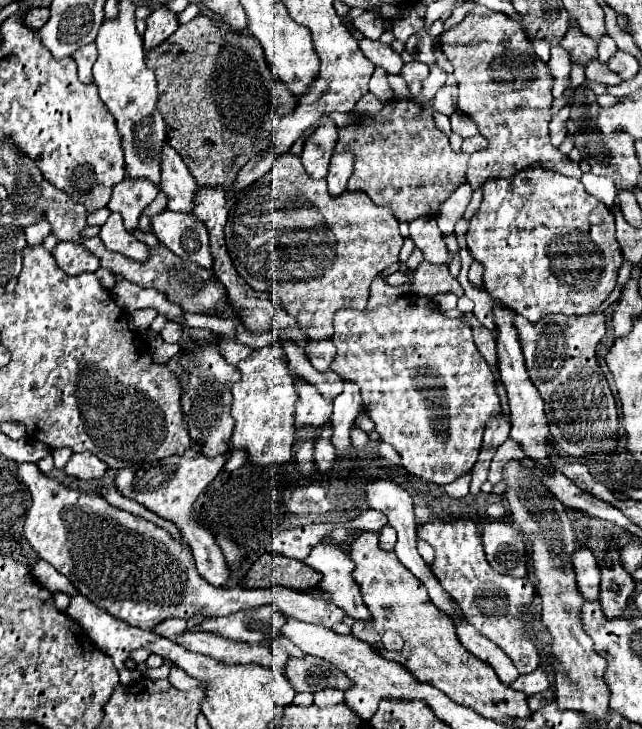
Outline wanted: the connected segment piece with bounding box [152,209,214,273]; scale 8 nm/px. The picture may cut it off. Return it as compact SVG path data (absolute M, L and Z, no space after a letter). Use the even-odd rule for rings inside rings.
M170 209L152 217L152 233L178 257L196 263L212 273L212 253L208 231L192 213L174 213Z

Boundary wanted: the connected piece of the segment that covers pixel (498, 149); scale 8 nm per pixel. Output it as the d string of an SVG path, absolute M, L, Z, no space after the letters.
M478 11L468 13L462 23L452 27L450 31L440 35L440 45L448 61L454 65L454 79L458 81L458 111L466 113L480 129L480 135L488 139L488 149L472 153L468 163L468 183L472 189L480 189L486 179L492 177L512 177L518 171L522 171L528 165L538 165L550 171L556 171L566 177L582 177L582 171L578 163L570 161L566 155L562 155L558 149L552 147L550 135L548 135L548 123L550 123L550 105L552 105L552 77L548 75L548 65L544 65L538 55L534 53L534 47L530 39L520 31L520 27L512 21L508 15L498 11L484 11L484 15L478 17Z

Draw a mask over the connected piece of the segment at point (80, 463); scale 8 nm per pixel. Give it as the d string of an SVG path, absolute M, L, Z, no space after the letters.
M82 451L82 453L74 453L70 457L70 461L66 463L64 471L70 477L82 479L82 481L90 481L90 479L102 479L106 473L108 465L104 461L100 461L94 453L90 451Z

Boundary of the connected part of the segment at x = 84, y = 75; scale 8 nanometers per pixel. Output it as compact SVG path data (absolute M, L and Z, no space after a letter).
M84 45L74 53L74 61L78 65L78 77L82 83L92 83L92 65L98 57L98 51L94 45Z

